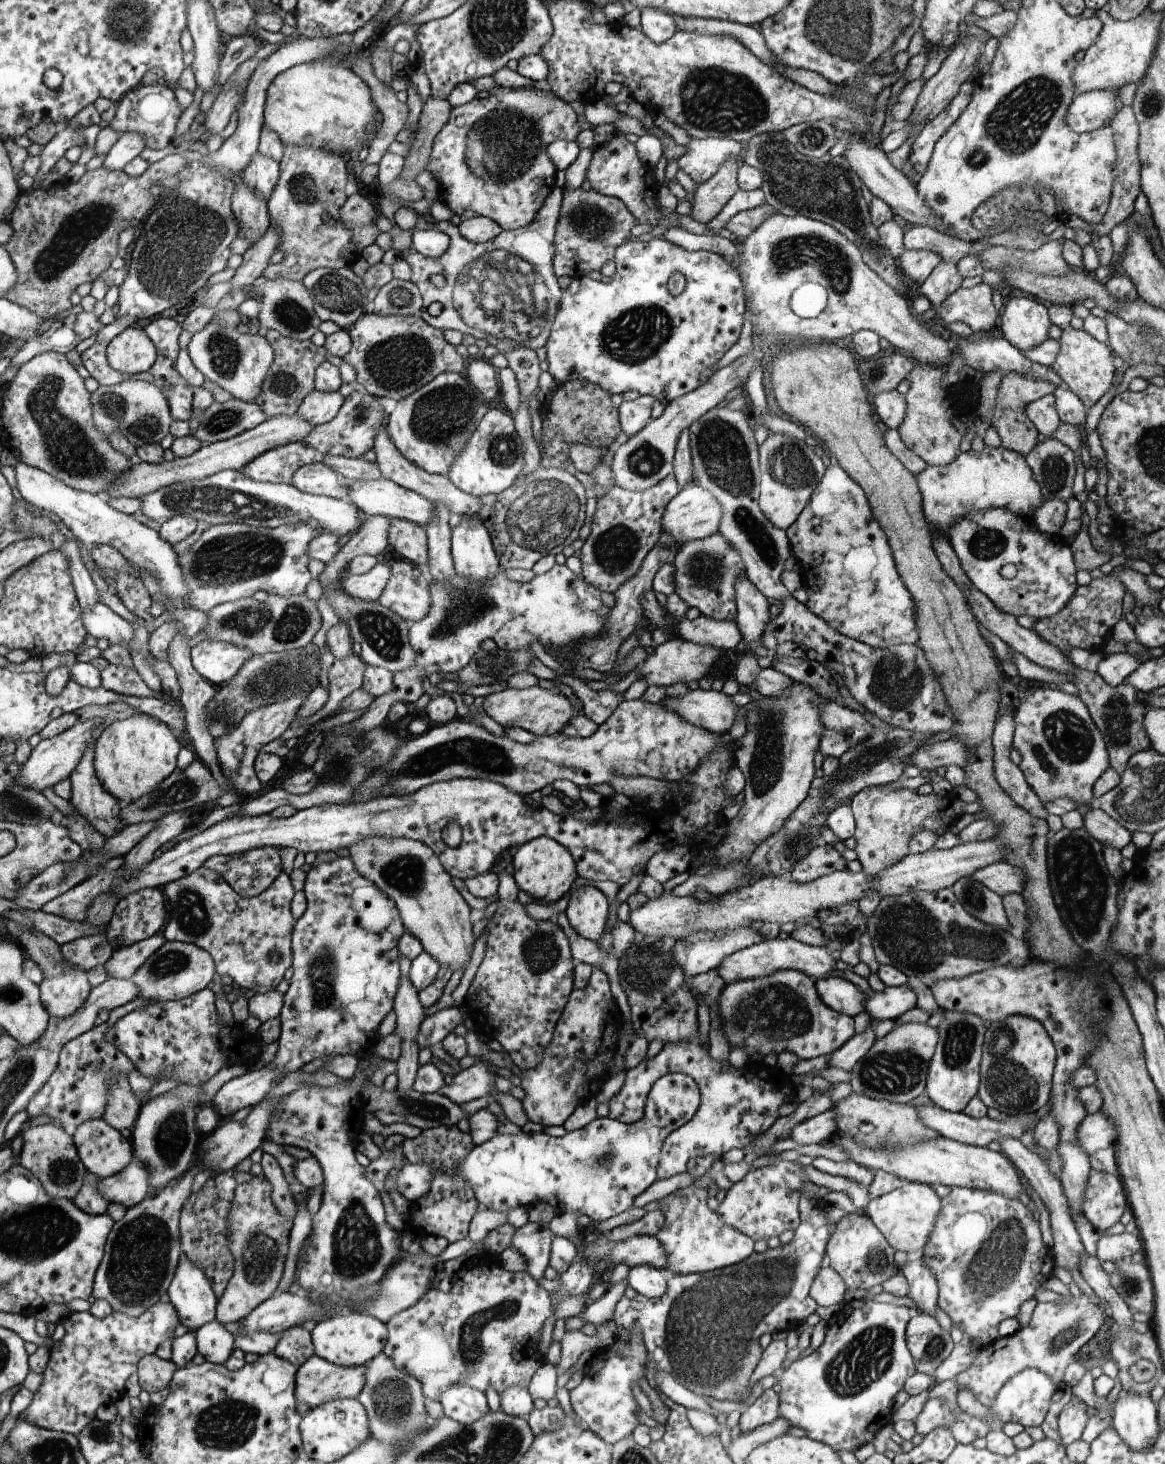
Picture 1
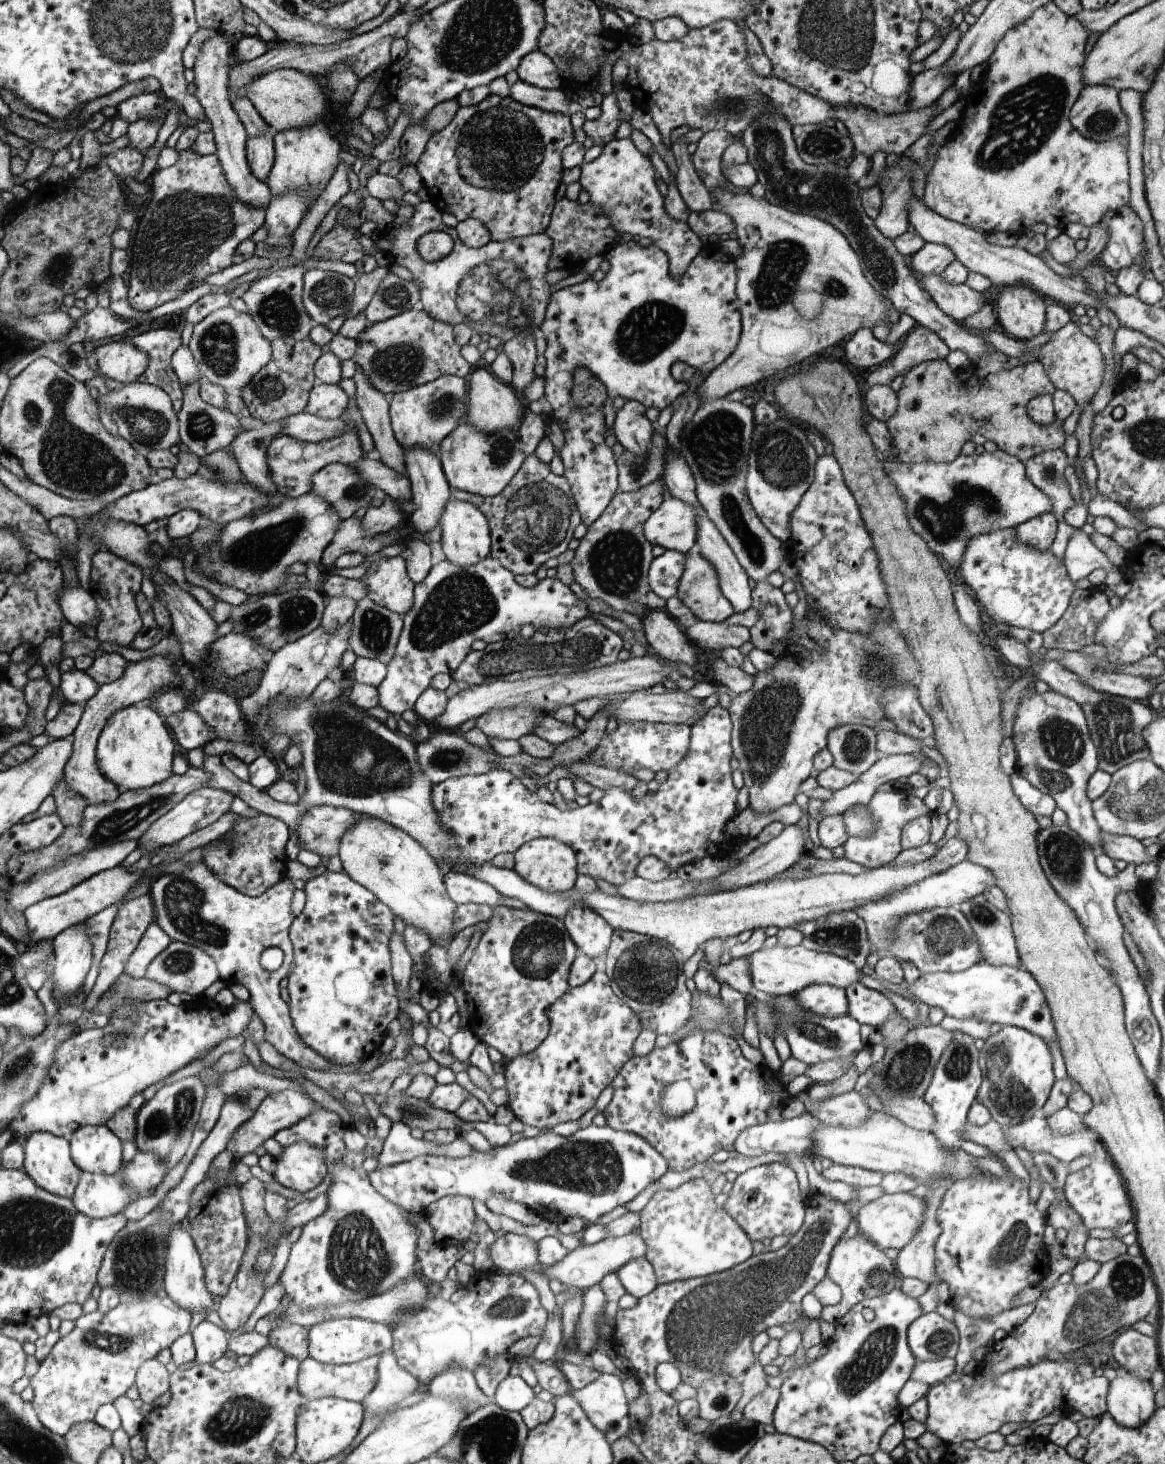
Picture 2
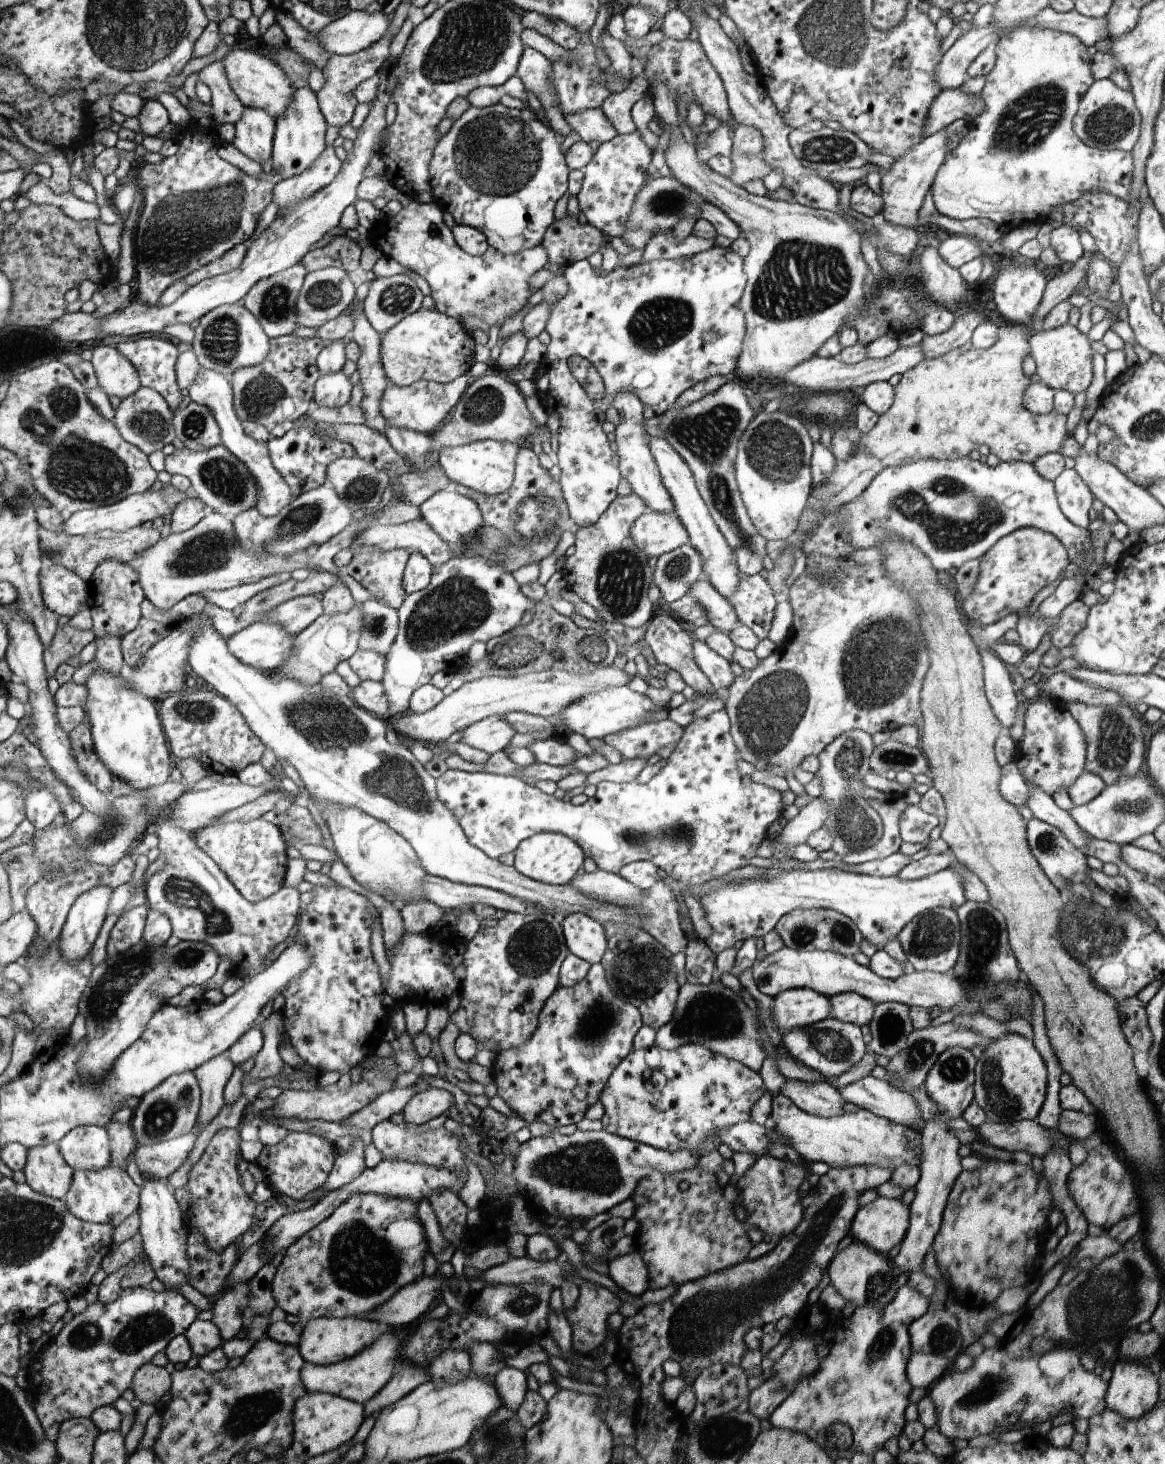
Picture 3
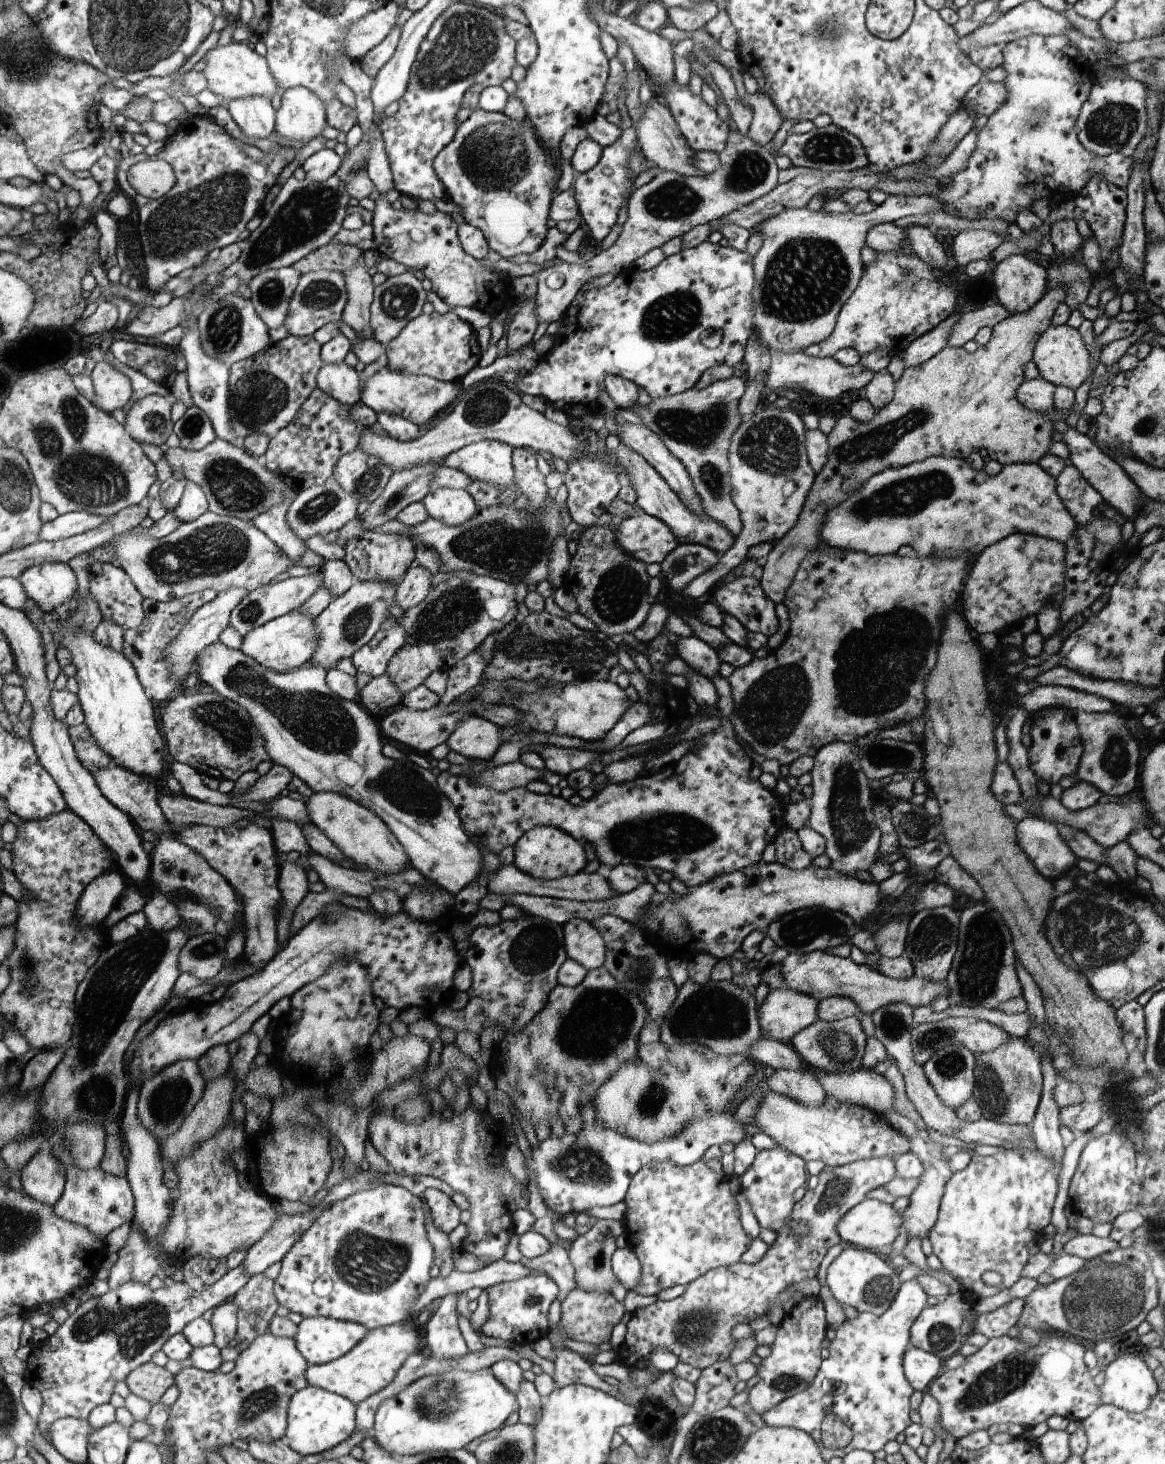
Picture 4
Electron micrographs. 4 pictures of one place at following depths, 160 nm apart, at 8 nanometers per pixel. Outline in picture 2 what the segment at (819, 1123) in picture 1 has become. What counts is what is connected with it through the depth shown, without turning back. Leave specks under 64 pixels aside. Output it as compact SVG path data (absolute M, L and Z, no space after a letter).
M804 1111L799 1116L792 1119L783 1119L780 1121L766 1121L765 1123L751 1126L750 1129L743 1130L739 1138L735 1141L734 1150L744 1156L760 1156L768 1152L778 1152L790 1154L795 1152L799 1155L809 1154L813 1146L813 1132L819 1126L819 1120L808 1111Z

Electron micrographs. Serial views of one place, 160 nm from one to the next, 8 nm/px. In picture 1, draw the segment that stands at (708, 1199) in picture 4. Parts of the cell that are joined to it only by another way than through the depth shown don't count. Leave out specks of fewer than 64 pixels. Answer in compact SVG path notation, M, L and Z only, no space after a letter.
M693 1185L678 1189L660 1201L664 1220L656 1238L667 1252L667 1275L702 1274L746 1261L754 1252L754 1239L728 1226L723 1217L706 1206L708 1192Z

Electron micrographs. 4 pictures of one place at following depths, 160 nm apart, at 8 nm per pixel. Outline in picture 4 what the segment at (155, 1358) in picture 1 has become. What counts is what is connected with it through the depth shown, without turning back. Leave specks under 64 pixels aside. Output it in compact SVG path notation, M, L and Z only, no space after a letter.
M150 1361L134 1370L126 1381L132 1393L155 1405L158 1398L174 1384L174 1376L166 1367L160 1368L160 1365Z

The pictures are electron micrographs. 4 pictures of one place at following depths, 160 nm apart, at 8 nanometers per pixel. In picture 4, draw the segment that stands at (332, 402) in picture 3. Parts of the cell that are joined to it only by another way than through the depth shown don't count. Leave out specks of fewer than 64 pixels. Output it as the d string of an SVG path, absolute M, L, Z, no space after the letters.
M345 362L323 365L318 374L318 388L345 405L353 406L362 400L356 369Z

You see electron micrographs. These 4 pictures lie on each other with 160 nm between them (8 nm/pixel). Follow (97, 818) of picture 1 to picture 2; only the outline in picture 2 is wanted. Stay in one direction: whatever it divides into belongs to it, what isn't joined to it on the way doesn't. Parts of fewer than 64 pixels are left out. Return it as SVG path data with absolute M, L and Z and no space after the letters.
M171 654L155 655L141 661L130 662L125 673L118 680L99 685L97 693L84 704L83 715L73 732L73 751L70 760L64 767L64 779L68 786L82 795L88 805L114 802L122 792L111 780L108 780L101 772L97 763L97 740L101 730L106 726L108 717L136 702L148 703L152 696L165 690L177 673L178 658Z

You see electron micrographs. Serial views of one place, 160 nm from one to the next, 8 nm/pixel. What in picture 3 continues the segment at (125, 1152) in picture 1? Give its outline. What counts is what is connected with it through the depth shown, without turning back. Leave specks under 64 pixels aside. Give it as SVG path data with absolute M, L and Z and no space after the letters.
M98 1125L77 1126L59 1140L58 1146L74 1171L99 1171L110 1167L113 1160L110 1134Z

